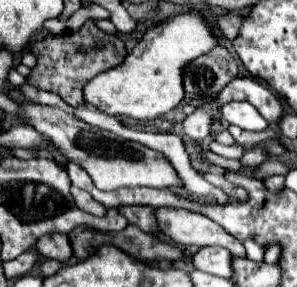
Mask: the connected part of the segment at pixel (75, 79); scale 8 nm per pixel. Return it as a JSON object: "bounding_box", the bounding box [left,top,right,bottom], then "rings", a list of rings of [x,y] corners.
{"bounding_box":[28,20,126,106],"rings":[[[86,20],[78,32],[46,36],[42,40],[36,40],[30,46],[30,52],[36,56],[38,64],[28,76],[28,82],[40,90],[58,94],[70,106],[84,104],[84,84],[88,84],[88,80],[92,80],[100,72],[118,66],[126,58],[124,42],[116,34],[106,34],[100,28],[96,28],[92,20]]]}

